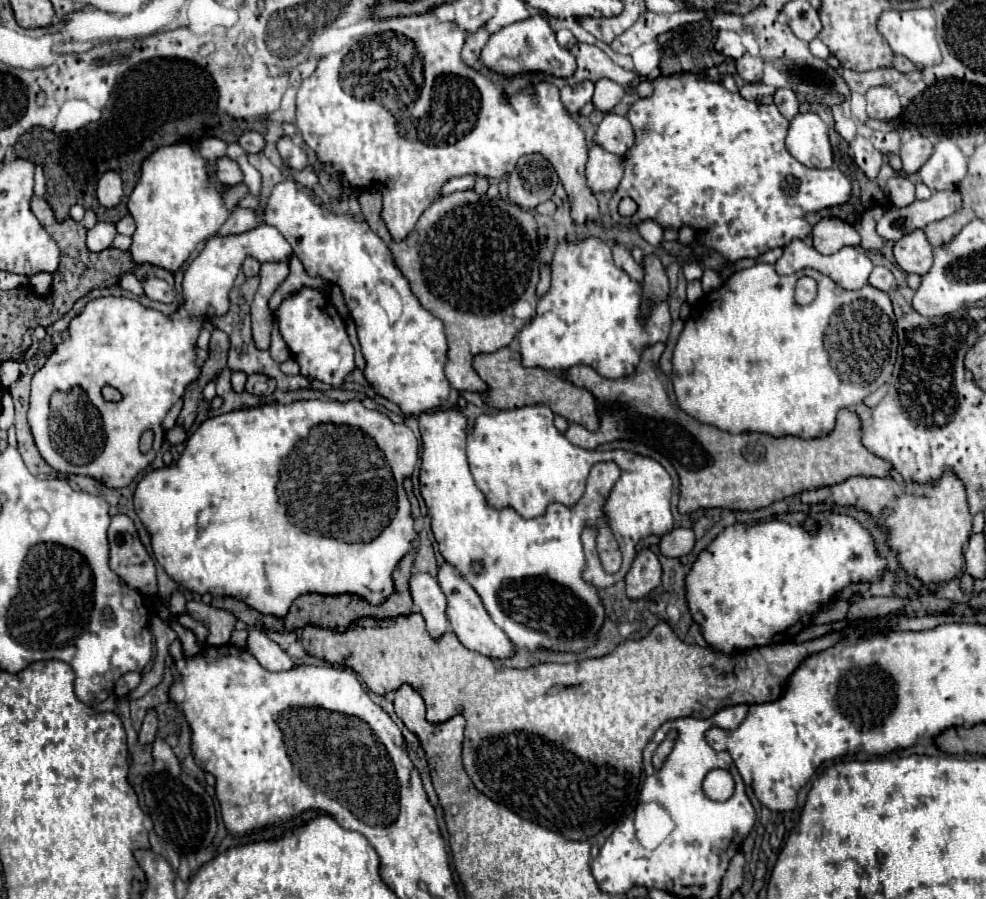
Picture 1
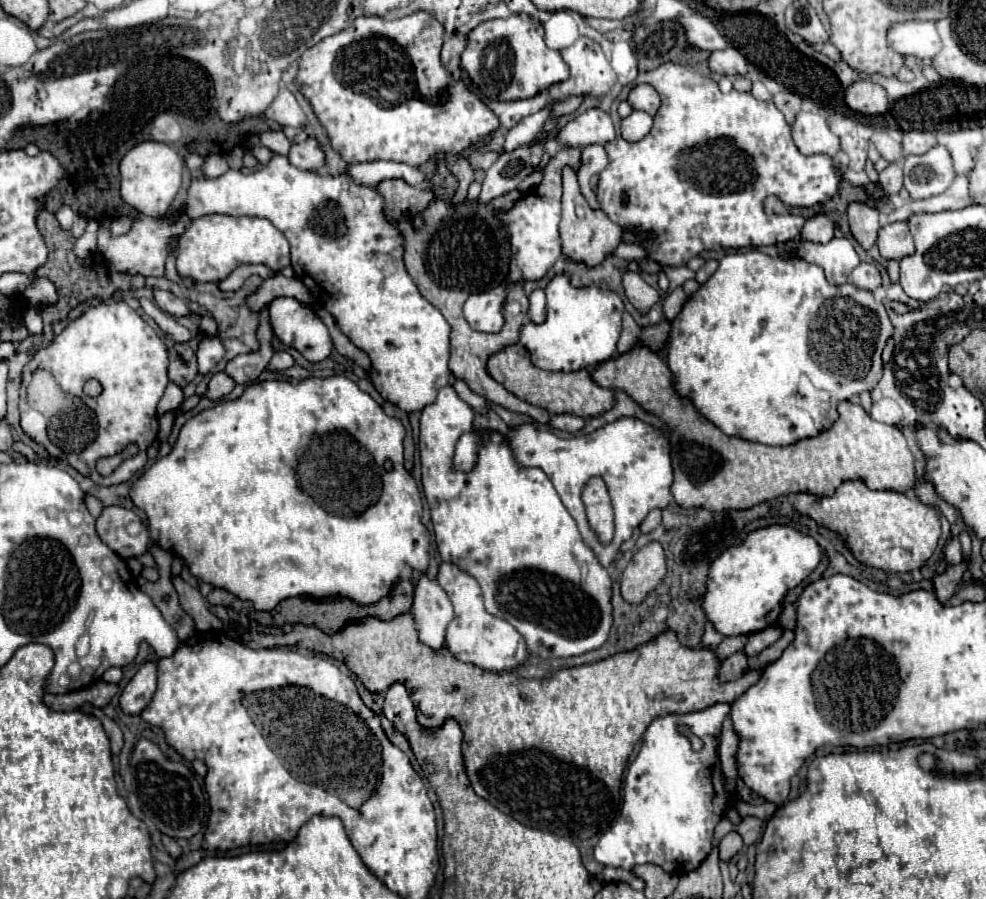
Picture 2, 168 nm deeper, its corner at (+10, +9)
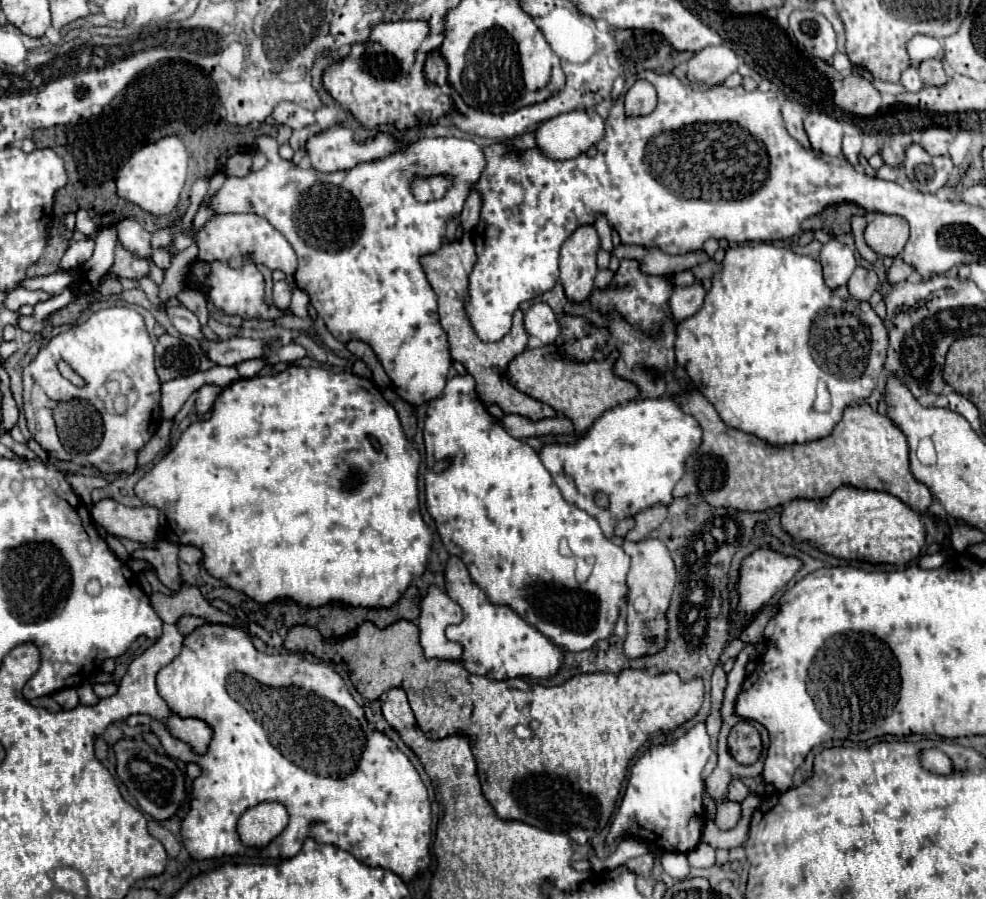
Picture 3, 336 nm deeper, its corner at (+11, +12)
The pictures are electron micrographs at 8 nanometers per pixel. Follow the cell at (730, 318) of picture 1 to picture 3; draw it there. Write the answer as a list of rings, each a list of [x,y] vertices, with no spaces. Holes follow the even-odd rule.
[[[755,243],[755,245],[727,249],[721,269],[713,275],[713,287],[707,291],[703,307],[695,315],[687,317],[685,321],[681,321],[677,325],[675,357],[677,357],[677,365],[681,365],[687,371],[691,381],[705,395],[705,399],[717,409],[719,417],[723,419],[723,423],[727,423],[727,427],[757,435],[763,441],[769,441],[771,445],[791,445],[791,443],[809,443],[809,441],[827,437],[833,431],[835,423],[841,419],[843,409],[847,405],[851,405],[853,401],[859,401],[859,399],[867,399],[871,395],[871,391],[877,387],[879,377],[883,373],[885,359],[887,359],[887,347],[889,347],[887,329],[885,329],[883,321],[879,319],[879,315],[873,311],[873,307],[867,301],[859,301],[859,299],[851,297],[847,287],[837,287],[837,289],[827,287],[823,281],[819,261],[815,261],[807,255],[797,255],[791,249],[777,249],[767,243]],[[819,389],[827,389],[827,397],[829,397],[827,411],[819,411],[819,407],[817,407]]]

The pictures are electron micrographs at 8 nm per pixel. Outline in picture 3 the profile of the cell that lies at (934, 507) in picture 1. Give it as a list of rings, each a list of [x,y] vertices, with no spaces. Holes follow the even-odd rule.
[[[851,485],[835,489],[827,499],[793,499],[785,503],[781,525],[795,539],[813,541],[829,555],[889,565],[909,565],[921,555],[927,537],[921,515],[901,499],[885,491],[865,491]]]

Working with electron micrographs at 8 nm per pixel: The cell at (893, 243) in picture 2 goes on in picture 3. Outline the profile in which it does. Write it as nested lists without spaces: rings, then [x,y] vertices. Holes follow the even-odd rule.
[[[877,213],[865,229],[867,245],[881,257],[895,257],[909,239],[909,223],[897,215]]]

